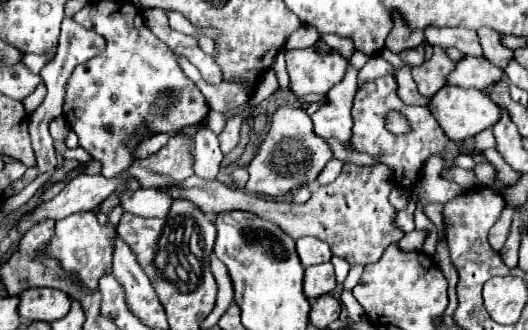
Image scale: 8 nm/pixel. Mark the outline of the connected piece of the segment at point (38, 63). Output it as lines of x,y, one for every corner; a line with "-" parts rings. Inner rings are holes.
24,55
24,57
22,57
22,63
24,63
32,73
36,73
36,75
40,73
40,69
42,69
48,61
50,61
48,55
42,55
42,57
40,57
40,55

